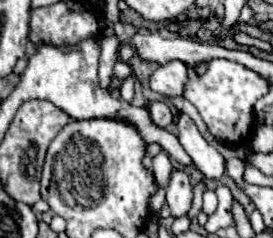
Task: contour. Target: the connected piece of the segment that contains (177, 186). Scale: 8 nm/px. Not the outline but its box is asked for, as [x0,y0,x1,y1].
[167,171,193,217]

